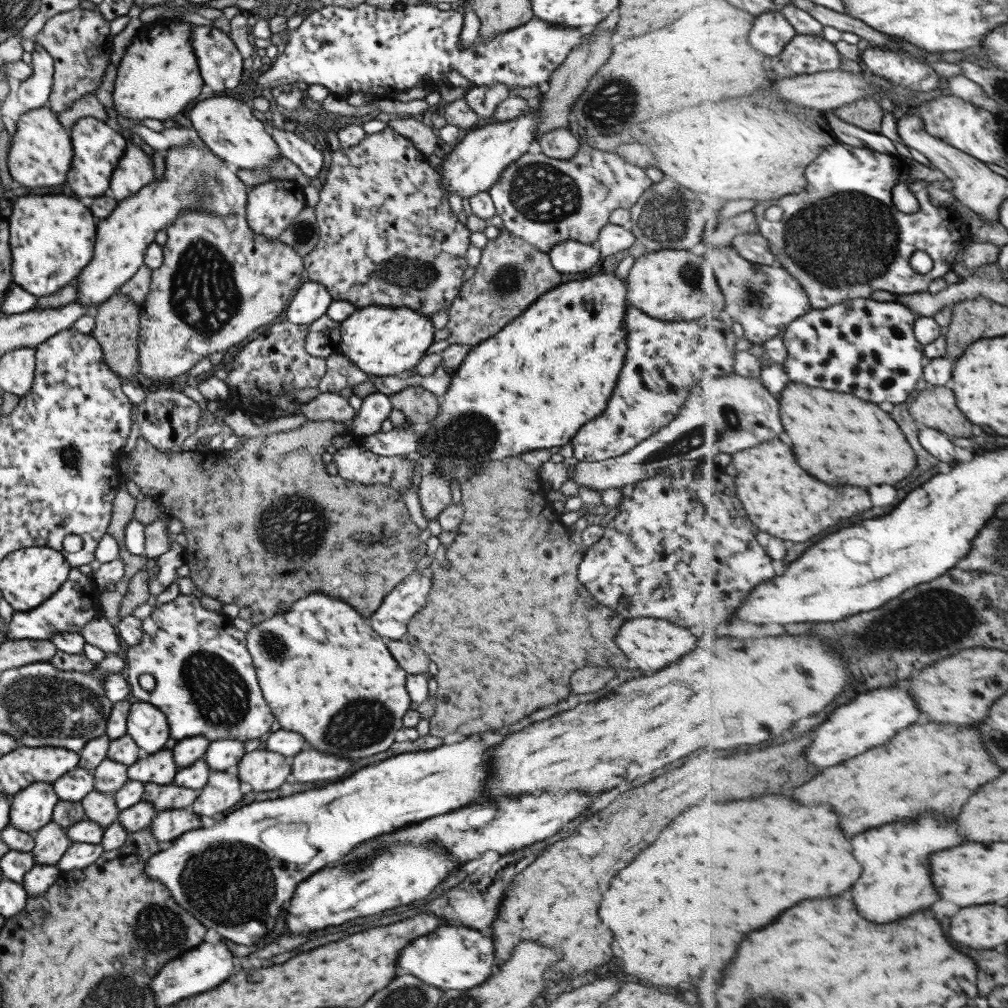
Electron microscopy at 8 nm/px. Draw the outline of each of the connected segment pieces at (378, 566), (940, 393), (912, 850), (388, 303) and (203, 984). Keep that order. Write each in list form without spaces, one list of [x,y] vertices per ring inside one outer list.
[[[305,420],[303,425],[285,432],[249,437],[230,455],[207,448],[161,458],[161,451],[151,450],[153,470],[147,474],[151,474],[155,484],[149,484],[145,490],[152,498],[157,496],[155,500],[169,510],[170,518],[181,521],[186,538],[183,564],[188,566],[188,576],[202,594],[223,605],[248,608],[253,625],[287,611],[295,600],[313,592],[345,600],[361,616],[370,616],[385,594],[413,572],[415,564],[427,554],[427,546],[419,541],[419,530],[409,517],[401,494],[378,482],[364,485],[325,471],[321,454],[330,445],[329,439],[350,434],[351,431],[345,431],[349,426],[350,421]]]
[[[935,386],[929,392],[921,392],[911,404],[911,414],[915,420],[953,436],[965,438],[971,436],[973,430],[971,420],[957,406],[955,392],[943,386]]]
[[[931,814],[923,816],[917,826],[913,820],[909,820],[855,836],[853,850],[857,852],[857,860],[865,864],[865,876],[861,876],[861,880],[857,880],[853,886],[853,902],[857,904],[861,916],[873,920],[875,924],[889,924],[933,906],[941,896],[931,882],[929,854],[959,846],[961,842],[963,836],[959,834],[957,824],[949,824]]]
[[[386,127],[376,134],[364,134],[364,138],[350,148],[335,150],[331,154],[329,170],[325,174],[325,182],[322,184],[318,195],[318,202],[314,205],[314,214],[318,226],[318,241],[311,252],[302,256],[302,264],[307,274],[307,281],[318,282],[327,288],[332,301],[345,301],[353,305],[355,309],[367,308],[377,305],[387,308],[411,308],[417,314],[433,316],[439,310],[448,310],[451,300],[457,296],[457,292],[463,283],[463,271],[468,268],[465,261],[465,250],[469,248],[470,230],[461,222],[448,204],[448,193],[439,185],[441,176],[427,164],[426,157],[418,152],[407,138]]]
[[[203,941],[194,949],[189,949],[165,963],[161,972],[153,978],[153,984],[149,984],[149,987],[153,986],[151,993],[155,994],[153,1003],[157,1006],[167,1006],[167,1004],[176,1003],[177,1000],[211,990],[217,984],[227,980],[231,976],[231,970],[233,970],[233,956],[229,948],[221,941],[216,944]]]

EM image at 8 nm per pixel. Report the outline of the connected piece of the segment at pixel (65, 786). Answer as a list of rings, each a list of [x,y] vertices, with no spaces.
[[[75,766],[52,782],[58,800],[77,802],[94,789],[92,771]]]

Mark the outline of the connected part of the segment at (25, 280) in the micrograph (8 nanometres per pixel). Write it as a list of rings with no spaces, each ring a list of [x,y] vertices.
[[[23,196],[11,208],[8,224],[12,282],[34,297],[47,296],[69,284],[93,256],[95,222],[91,212],[69,196]]]

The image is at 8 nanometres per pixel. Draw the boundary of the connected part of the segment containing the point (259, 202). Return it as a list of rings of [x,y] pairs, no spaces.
[[[278,179],[257,184],[251,187],[246,197],[245,220],[255,232],[267,239],[277,239],[277,236],[287,228],[293,216],[297,216],[305,205],[304,194],[301,192],[302,186],[291,181]]]

